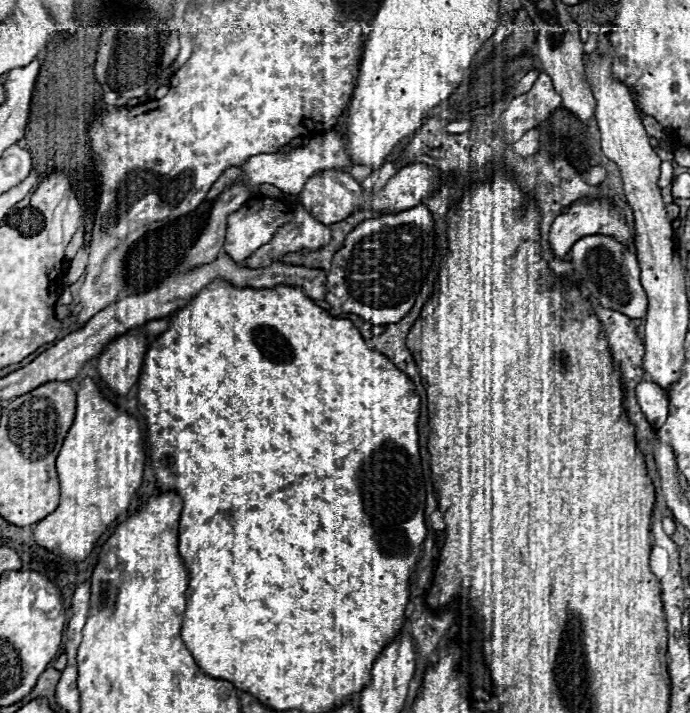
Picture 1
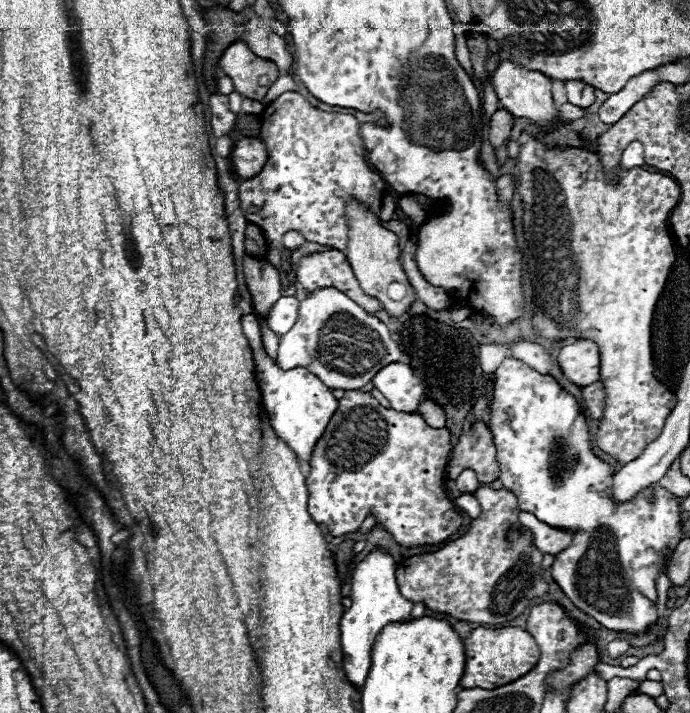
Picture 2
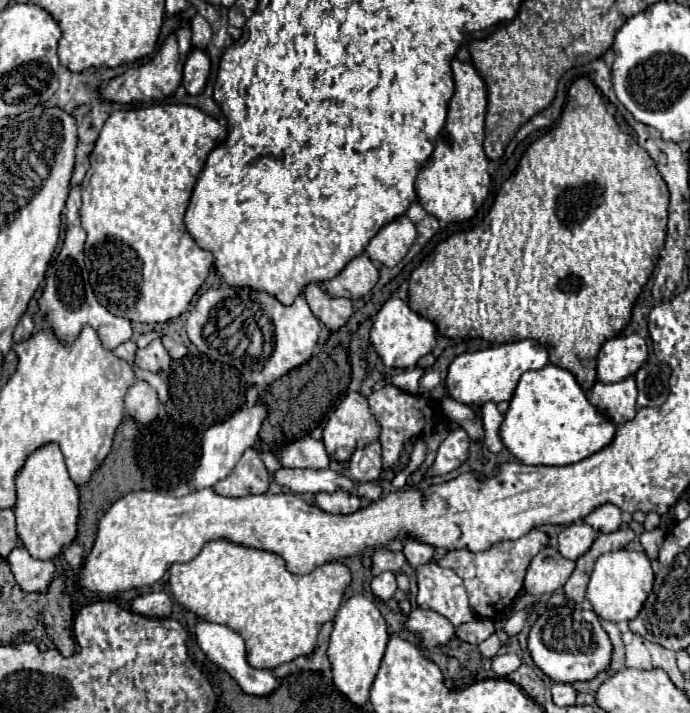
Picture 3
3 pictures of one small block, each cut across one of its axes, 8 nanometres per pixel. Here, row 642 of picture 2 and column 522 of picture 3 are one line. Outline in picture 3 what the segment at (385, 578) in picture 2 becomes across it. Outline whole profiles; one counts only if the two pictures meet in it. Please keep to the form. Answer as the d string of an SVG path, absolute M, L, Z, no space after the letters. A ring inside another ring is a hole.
M520 340L502 346L492 346L488 350L464 352L456 356L448 368L446 390L456 402L468 404L478 410L484 402L510 400L520 376L528 370L540 370L546 364L548 364L548 352L536 340Z

